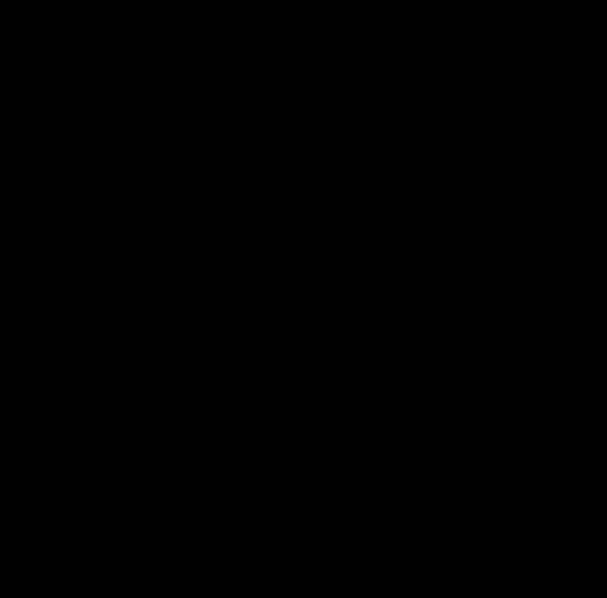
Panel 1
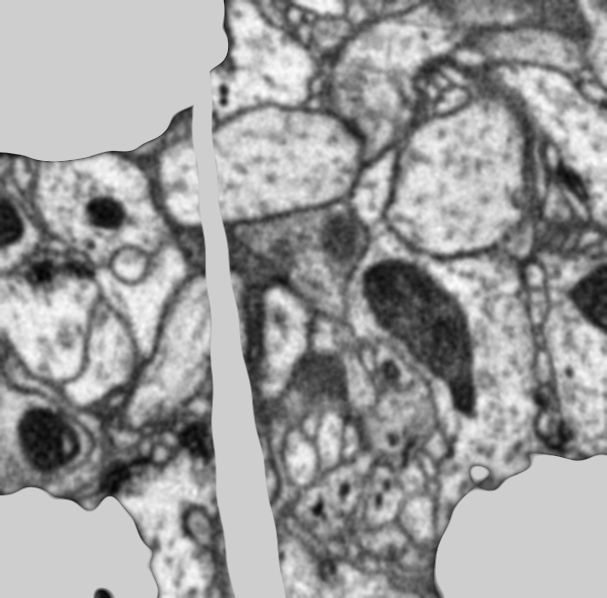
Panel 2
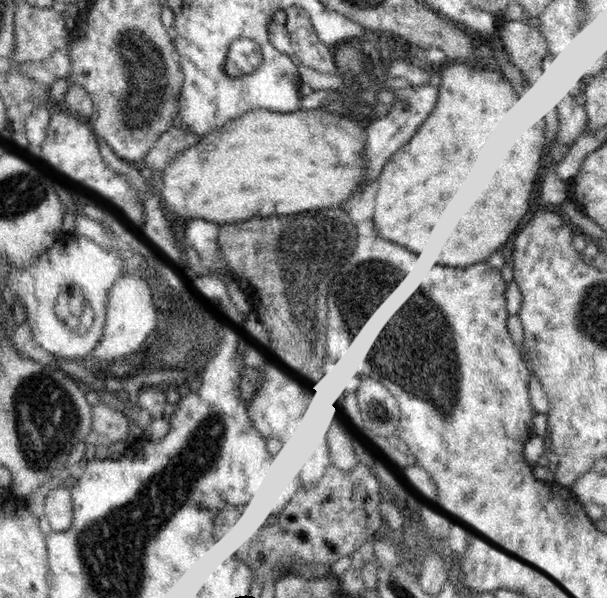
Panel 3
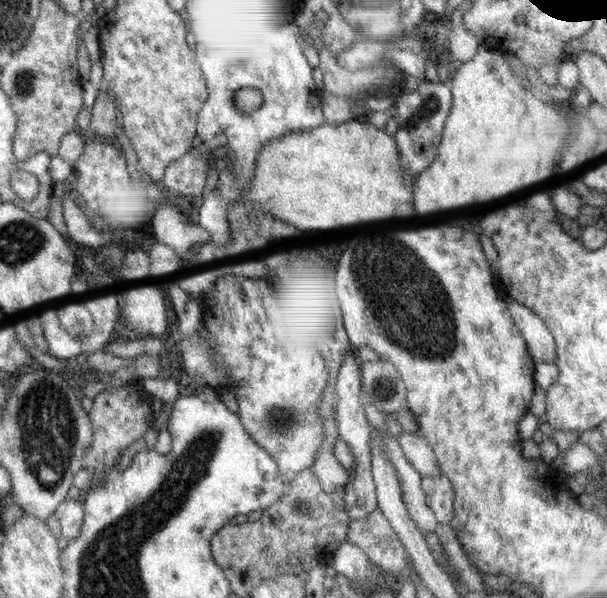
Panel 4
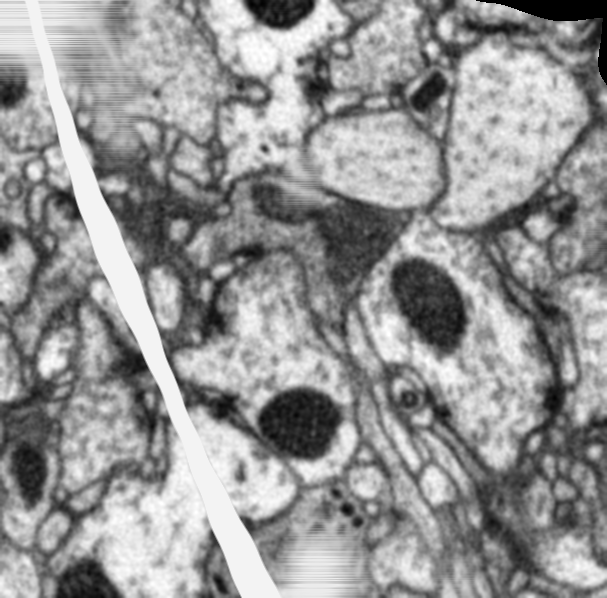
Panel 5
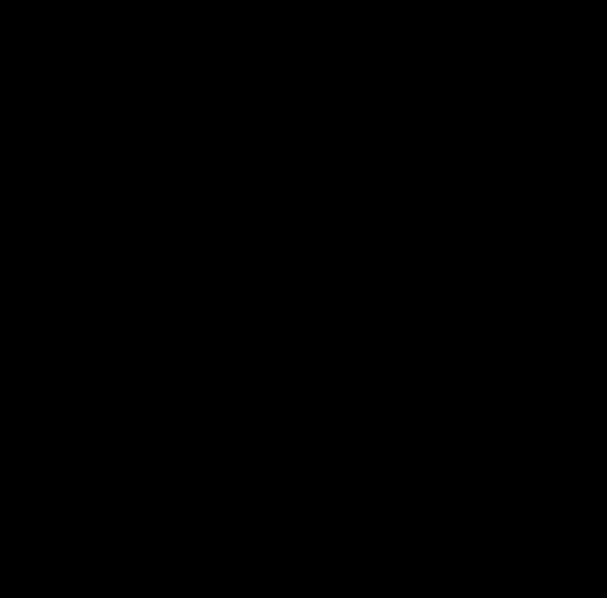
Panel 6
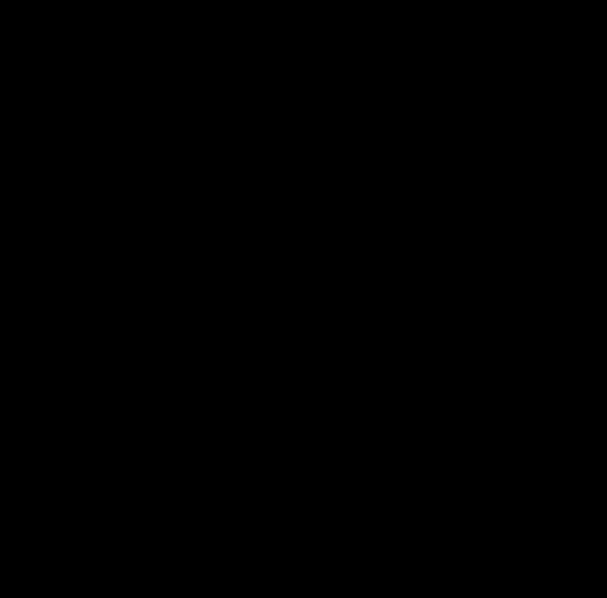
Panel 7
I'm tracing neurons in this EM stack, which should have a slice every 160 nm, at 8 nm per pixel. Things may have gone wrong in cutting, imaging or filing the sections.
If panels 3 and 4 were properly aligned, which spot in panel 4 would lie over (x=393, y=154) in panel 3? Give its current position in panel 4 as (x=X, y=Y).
(x=410, y=174)

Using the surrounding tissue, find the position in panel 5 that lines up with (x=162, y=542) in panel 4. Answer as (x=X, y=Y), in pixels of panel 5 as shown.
(x=147, y=558)

